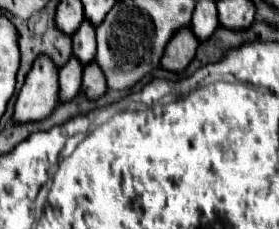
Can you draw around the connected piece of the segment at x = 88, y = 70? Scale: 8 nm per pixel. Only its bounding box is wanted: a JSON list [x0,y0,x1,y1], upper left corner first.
[81,63,107,99]

